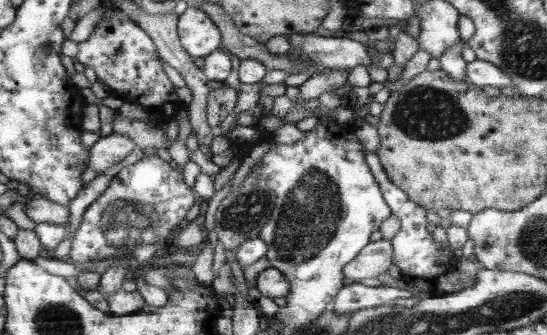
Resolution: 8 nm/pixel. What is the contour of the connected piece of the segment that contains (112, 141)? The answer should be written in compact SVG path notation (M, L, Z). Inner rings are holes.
M112 132L107 136L100 137L97 142L89 147L87 166L94 168L99 175L107 168L122 162L132 150L134 150L133 139Z

